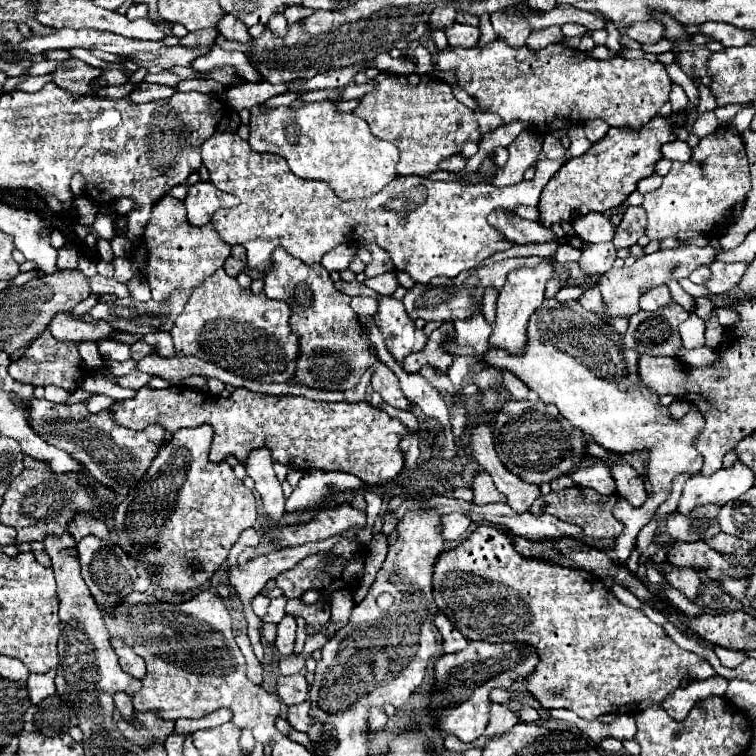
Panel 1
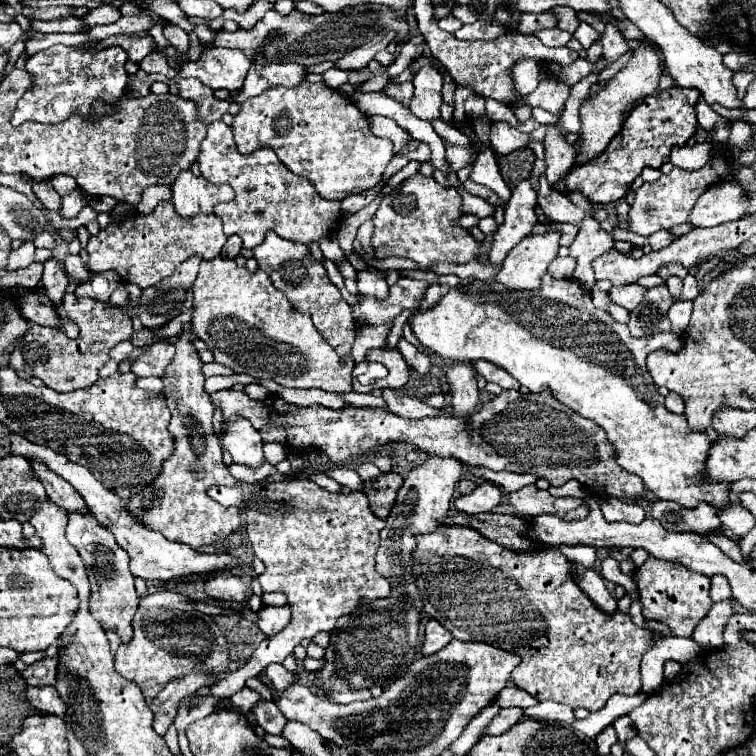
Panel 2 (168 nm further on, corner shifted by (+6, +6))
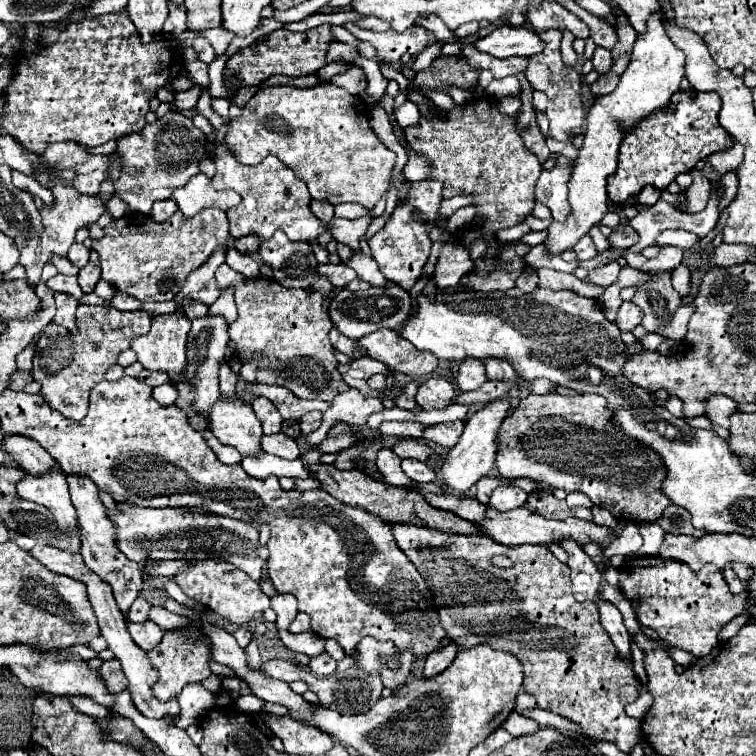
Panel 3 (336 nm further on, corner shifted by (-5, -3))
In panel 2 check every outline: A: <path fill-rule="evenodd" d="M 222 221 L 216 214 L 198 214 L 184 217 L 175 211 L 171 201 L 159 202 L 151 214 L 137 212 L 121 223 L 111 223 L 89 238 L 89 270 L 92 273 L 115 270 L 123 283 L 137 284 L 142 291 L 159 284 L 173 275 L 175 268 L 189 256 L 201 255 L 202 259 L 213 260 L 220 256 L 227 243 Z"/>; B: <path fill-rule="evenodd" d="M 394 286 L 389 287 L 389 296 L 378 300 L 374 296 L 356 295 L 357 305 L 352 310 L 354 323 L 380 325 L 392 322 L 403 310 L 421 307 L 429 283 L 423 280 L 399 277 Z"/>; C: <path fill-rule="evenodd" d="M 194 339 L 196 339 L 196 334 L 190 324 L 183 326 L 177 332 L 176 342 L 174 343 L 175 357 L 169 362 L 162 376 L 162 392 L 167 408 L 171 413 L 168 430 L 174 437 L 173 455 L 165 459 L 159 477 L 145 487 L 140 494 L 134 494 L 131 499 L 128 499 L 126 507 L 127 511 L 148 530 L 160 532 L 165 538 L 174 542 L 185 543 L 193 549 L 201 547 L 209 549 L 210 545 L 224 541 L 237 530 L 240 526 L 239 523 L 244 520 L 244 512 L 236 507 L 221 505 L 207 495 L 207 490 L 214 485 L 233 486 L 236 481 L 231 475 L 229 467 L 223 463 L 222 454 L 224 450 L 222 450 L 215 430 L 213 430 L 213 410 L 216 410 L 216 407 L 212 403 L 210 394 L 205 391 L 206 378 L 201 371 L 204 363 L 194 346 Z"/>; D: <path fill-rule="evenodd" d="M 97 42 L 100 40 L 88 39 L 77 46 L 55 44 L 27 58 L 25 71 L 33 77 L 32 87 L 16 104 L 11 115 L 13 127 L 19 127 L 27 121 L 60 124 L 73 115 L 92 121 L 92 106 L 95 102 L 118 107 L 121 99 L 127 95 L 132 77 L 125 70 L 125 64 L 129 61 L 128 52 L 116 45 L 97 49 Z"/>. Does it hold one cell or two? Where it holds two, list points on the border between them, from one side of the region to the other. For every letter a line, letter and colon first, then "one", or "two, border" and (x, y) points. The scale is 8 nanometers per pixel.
A: one
B: one
C: one
D: one

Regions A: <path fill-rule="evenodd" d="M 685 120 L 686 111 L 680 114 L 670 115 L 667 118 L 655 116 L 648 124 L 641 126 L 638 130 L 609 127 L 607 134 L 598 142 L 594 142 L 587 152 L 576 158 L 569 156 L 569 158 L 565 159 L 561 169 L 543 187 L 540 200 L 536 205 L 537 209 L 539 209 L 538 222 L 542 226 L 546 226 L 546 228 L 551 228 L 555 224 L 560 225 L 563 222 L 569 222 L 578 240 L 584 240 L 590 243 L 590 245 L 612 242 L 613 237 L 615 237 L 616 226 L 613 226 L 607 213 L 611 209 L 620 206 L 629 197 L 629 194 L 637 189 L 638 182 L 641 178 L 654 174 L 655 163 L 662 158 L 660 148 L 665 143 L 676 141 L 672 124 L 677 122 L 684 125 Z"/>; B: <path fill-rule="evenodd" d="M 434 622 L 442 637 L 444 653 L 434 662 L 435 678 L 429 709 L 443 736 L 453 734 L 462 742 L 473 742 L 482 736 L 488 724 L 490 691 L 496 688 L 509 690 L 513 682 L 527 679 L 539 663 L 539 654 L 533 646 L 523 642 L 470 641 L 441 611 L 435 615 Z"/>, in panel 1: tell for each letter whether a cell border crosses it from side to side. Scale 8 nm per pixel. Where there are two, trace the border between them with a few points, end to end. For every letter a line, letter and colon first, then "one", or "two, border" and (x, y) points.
A: two, border (606, 213), (591, 211), (578, 214), (569, 222)
B: two, border (470, 641), (458, 651), (444, 653)

